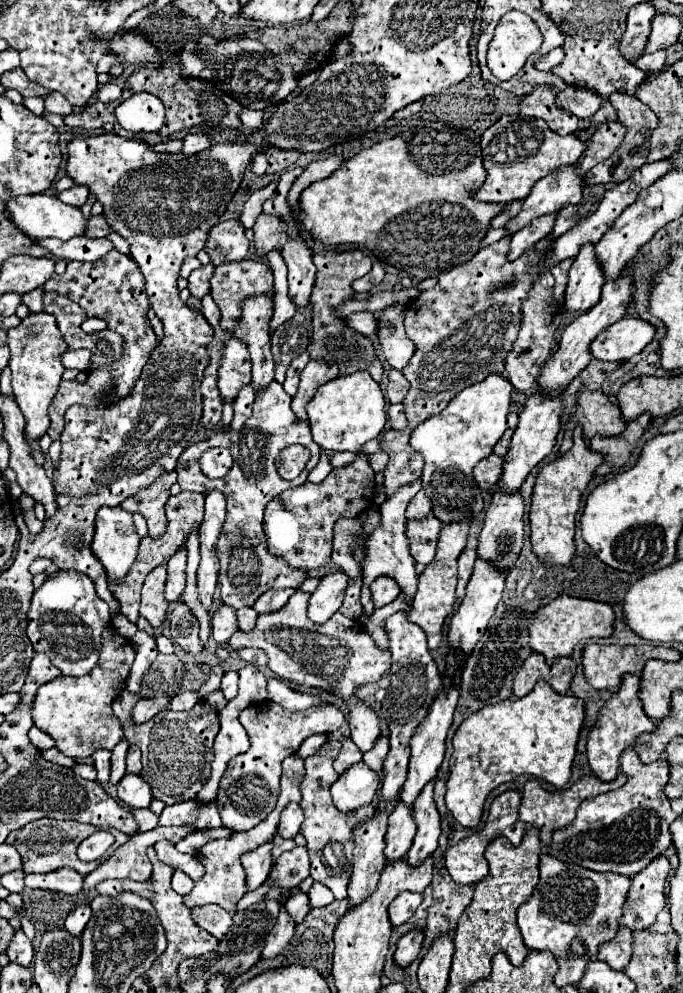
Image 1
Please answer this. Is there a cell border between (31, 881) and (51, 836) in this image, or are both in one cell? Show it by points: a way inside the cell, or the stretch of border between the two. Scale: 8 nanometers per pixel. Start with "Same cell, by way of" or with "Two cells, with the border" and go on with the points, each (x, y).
Two cells, with the border (25, 874), (48, 873), (67, 866), (85, 877)

